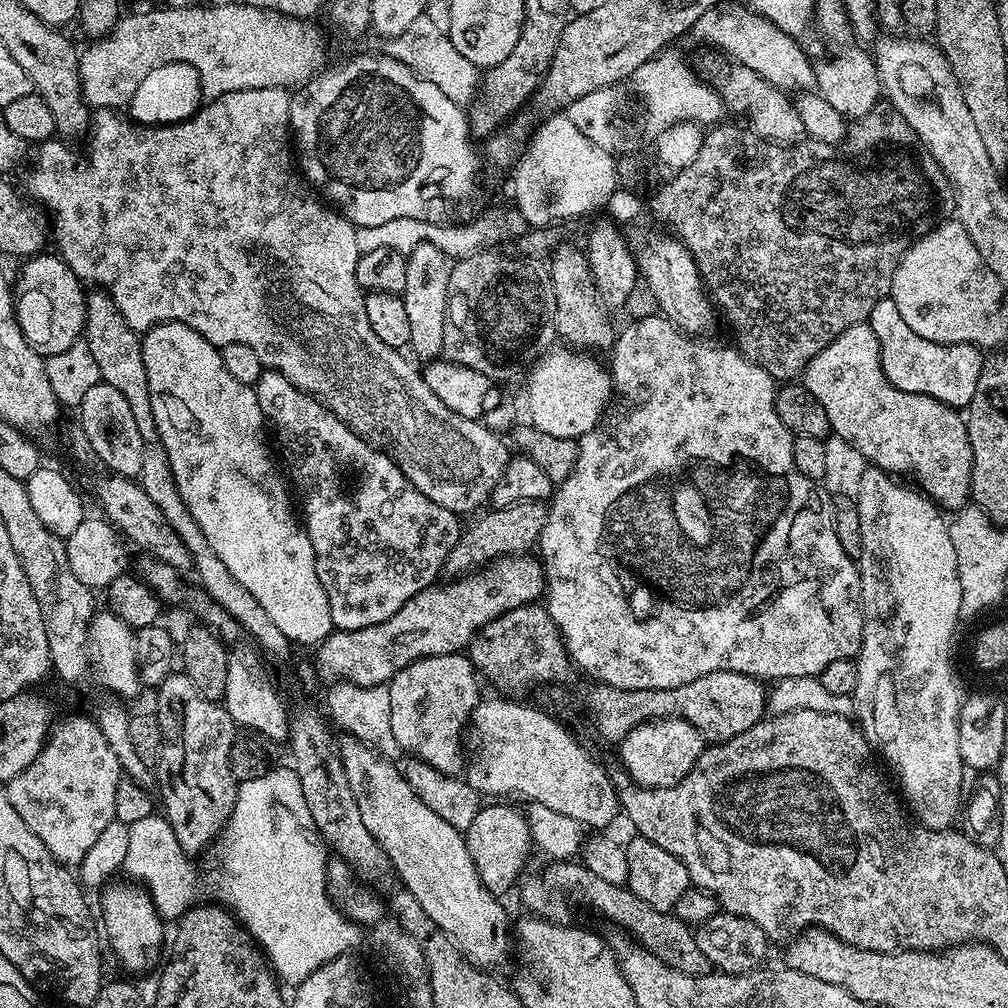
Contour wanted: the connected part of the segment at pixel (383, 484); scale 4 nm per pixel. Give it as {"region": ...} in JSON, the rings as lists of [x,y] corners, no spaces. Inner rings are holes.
{"region":[[[265,370],[254,387],[258,406],[262,410],[265,421],[276,430],[276,440],[280,443],[281,450],[284,451],[284,460],[288,463],[289,473],[287,472],[287,475],[290,480],[290,475],[292,475],[293,481],[291,480],[291,483],[294,488],[294,483],[296,483],[296,488],[300,491],[301,498],[304,499],[302,523],[308,529],[308,537],[314,546],[318,578],[322,582],[322,590],[326,590],[326,598],[330,602],[330,618],[333,629],[349,632],[350,630],[362,630],[366,626],[378,626],[378,622],[386,622],[386,618],[398,614],[398,610],[402,610],[402,606],[406,606],[406,602],[410,602],[410,598],[414,598],[414,594],[418,594],[424,588],[433,587],[437,583],[436,575],[439,577],[443,573],[446,558],[450,554],[450,550],[454,550],[460,537],[461,517],[455,512],[438,506],[438,502],[430,502],[430,498],[426,498],[426,494],[422,494],[422,490],[418,490],[407,480],[406,474],[402,474],[400,468],[387,454],[372,447],[349,424],[344,424],[334,413],[328,411],[317,397],[310,396],[300,388],[296,388],[280,372]]]}

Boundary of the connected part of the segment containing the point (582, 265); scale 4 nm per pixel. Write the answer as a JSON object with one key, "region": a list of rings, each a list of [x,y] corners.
{"region":[[[557,247],[551,253],[550,283],[552,295],[550,303],[554,314],[554,326],[557,337],[565,345],[577,350],[596,350],[592,348],[611,349],[616,342],[617,329],[612,329],[612,324],[604,320],[605,305],[600,295],[596,292],[596,283],[592,277],[592,271],[588,265],[587,255],[576,248]]]}

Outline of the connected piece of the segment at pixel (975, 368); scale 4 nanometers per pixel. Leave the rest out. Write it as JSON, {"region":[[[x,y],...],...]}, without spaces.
{"region":[[[890,298],[880,300],[866,322],[874,330],[874,338],[878,338],[882,370],[891,384],[910,394],[938,398],[938,402],[957,410],[967,409],[970,398],[974,398],[974,386],[978,386],[978,374],[984,365],[981,349],[975,344],[930,342],[914,334],[914,330],[902,322],[902,314],[898,314],[898,306]]]}

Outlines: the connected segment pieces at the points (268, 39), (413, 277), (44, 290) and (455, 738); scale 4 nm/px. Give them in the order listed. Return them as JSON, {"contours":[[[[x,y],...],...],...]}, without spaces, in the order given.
{"contours":[[[[239,2],[220,4],[217,8],[156,8],[153,12],[136,12],[133,16],[124,14],[107,36],[101,36],[89,44],[92,45],[83,49],[80,58],[80,85],[84,91],[84,101],[92,110],[127,109],[133,97],[132,88],[136,88],[136,84],[140,84],[140,80],[144,80],[152,68],[160,68],[164,60],[188,60],[188,64],[196,64],[194,70],[198,77],[198,88],[208,102],[218,99],[225,92],[238,90],[292,90],[295,84],[307,85],[329,63],[324,36],[312,22],[298,20],[295,16],[282,16],[266,8],[242,6]]],[[[419,244],[407,253],[407,257],[406,286],[402,295],[406,319],[410,321],[410,352],[417,361],[431,362],[444,351],[447,290],[453,261],[433,244]]],[[[37,254],[23,261],[24,269],[14,280],[16,321],[30,346],[45,358],[70,350],[84,331],[85,285],[59,255]]],[[[459,652],[423,656],[398,670],[387,686],[390,692],[391,729],[401,753],[425,760],[434,766],[434,770],[448,776],[457,775],[466,764],[466,729],[473,710],[482,699],[479,683],[481,681],[472,667],[472,661]]]]}

